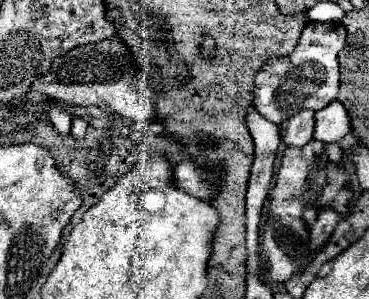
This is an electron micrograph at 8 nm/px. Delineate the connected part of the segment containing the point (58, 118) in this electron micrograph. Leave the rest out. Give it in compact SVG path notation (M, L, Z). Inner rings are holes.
M48 100L48 114L50 114L50 122L56 130L56 134L60 136L66 136L70 132L70 126L72 126L72 118L64 112L64 102L54 102L54 100Z

